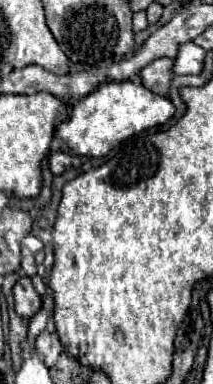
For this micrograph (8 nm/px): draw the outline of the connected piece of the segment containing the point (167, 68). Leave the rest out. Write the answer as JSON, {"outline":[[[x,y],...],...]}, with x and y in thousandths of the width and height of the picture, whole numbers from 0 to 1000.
{"outline":[[[737,151],[681,182],[662,182],[653,203],[681,229],[737,240],[737,245],[793,245],[793,219],[812,203],[812,151]]]}

